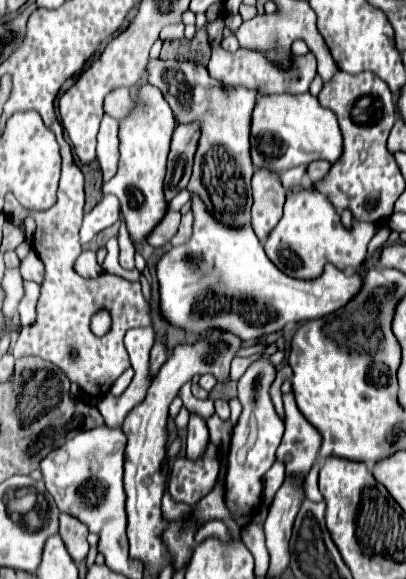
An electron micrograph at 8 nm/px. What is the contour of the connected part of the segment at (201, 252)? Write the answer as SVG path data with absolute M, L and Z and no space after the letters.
M193 196L191 210L195 214L191 240L171 248L157 264L163 316L179 328L195 334L205 328L225 328L243 340L253 340L259 334L279 332L289 322L307 322L335 312L363 284L361 274L347 276L333 264L327 264L319 278L291 278L267 258L251 226L233 230L217 224L197 196Z

